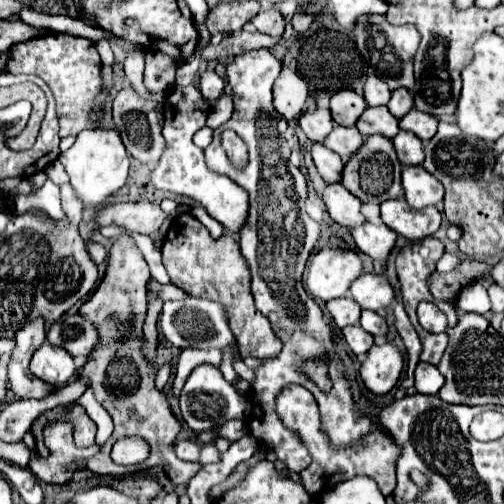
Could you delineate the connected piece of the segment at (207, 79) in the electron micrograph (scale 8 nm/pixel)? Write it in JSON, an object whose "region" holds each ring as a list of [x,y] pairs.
{"region":[[[202,71],[200,73],[200,91],[206,99],[218,99],[224,91],[224,81],[214,71]]]}

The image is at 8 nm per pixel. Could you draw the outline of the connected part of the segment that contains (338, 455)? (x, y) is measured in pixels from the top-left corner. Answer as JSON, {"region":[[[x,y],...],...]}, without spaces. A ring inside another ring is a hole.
{"region":[[[288,385],[288,387],[284,387],[284,391],[280,391],[276,405],[278,405],[278,413],[280,413],[280,419],[284,425],[293,430],[308,445],[308,451],[312,455],[312,463],[300,473],[300,481],[308,493],[320,495],[322,491],[326,491],[326,489],[334,487],[336,483],[346,481],[354,475],[370,475],[380,485],[380,491],[386,497],[392,493],[392,489],[396,485],[396,461],[398,461],[402,449],[390,435],[384,433],[384,429],[380,425],[372,425],[370,433],[364,435],[362,441],[356,441],[350,447],[332,449],[328,435],[320,429],[322,425],[318,403],[308,389],[300,387],[300,385]]]}

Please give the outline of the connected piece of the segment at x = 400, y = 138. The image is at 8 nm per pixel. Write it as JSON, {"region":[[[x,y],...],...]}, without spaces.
{"region":[[[400,131],[394,139],[392,139],[398,159],[402,165],[420,165],[424,161],[424,145],[422,141],[408,131]]]}

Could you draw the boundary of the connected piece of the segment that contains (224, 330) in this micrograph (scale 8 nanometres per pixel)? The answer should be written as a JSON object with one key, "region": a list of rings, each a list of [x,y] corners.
{"region":[[[188,297],[184,301],[166,301],[162,309],[160,319],[160,331],[164,339],[176,347],[196,347],[196,349],[208,349],[208,347],[226,347],[234,345],[236,337],[228,327],[228,319],[224,317],[224,309],[208,299],[196,299]]]}

